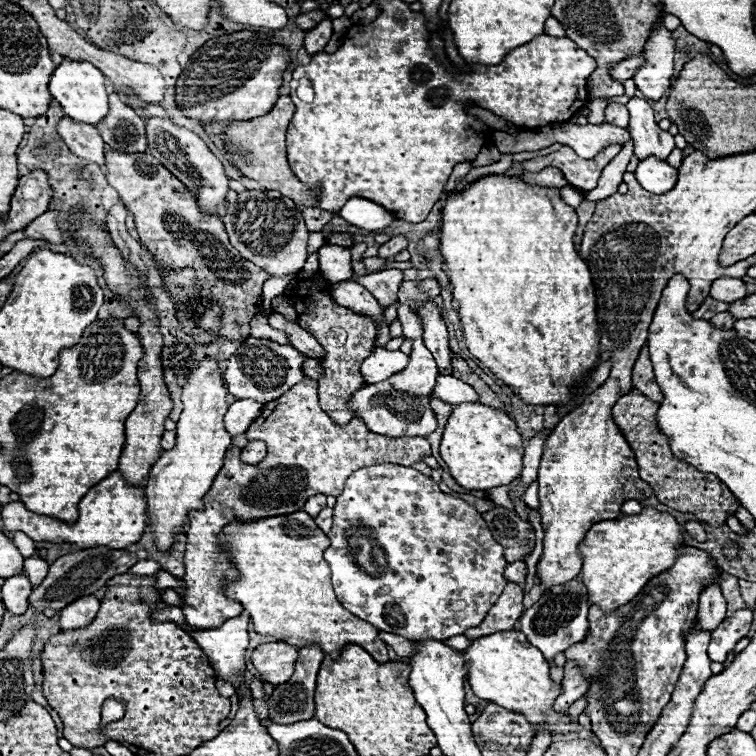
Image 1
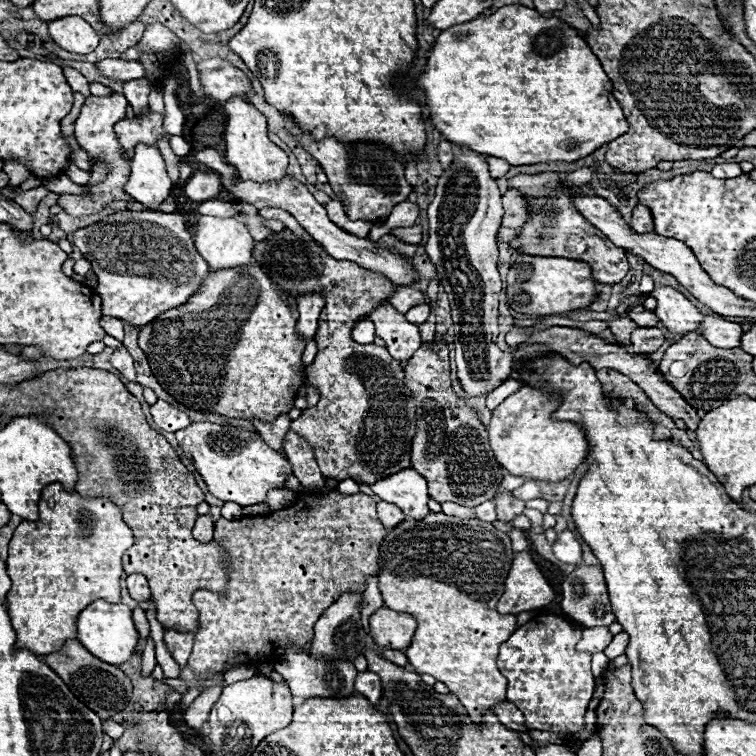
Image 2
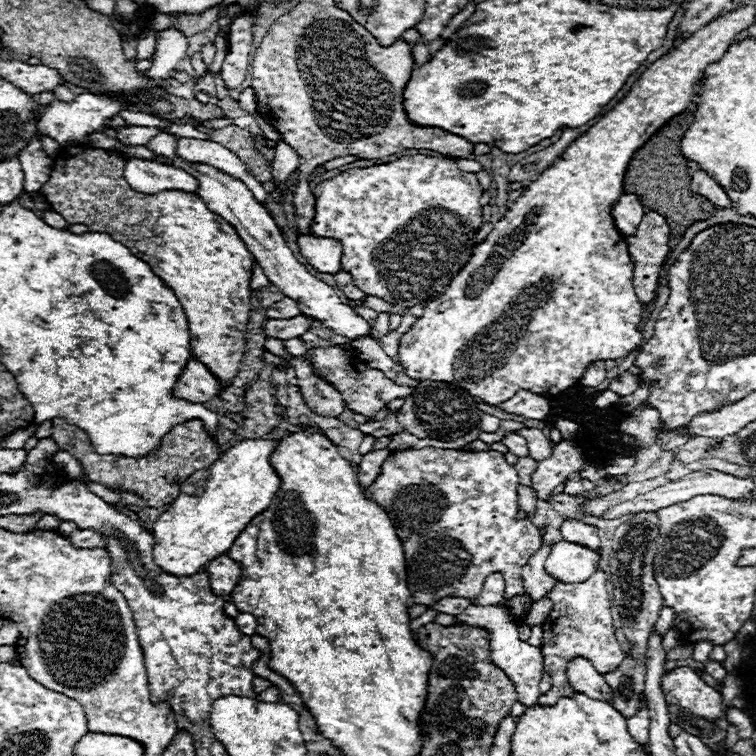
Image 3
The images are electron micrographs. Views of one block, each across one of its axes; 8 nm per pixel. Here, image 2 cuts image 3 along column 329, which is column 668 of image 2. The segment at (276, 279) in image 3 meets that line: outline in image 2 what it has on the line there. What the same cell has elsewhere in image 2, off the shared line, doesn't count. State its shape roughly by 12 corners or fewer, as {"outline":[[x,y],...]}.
{"outline":[[672,286],[650,292],[674,334],[698,332],[702,314]]}

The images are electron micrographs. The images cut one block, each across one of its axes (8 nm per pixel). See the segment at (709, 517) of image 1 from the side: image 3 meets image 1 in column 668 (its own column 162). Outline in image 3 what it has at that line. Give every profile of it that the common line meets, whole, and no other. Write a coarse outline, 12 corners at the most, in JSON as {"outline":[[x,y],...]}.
{"outline":[[52,420],[79,482],[162,508],[220,456],[202,420],[174,426],[148,458],[100,456],[84,430]]}

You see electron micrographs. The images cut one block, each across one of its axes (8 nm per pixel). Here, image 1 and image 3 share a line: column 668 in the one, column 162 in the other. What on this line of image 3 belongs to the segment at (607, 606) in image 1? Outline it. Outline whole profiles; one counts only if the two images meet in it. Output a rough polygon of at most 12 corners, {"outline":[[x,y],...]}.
{"outline":[[242,440],[154,522],[156,564],[192,576],[262,514],[278,440]]}

